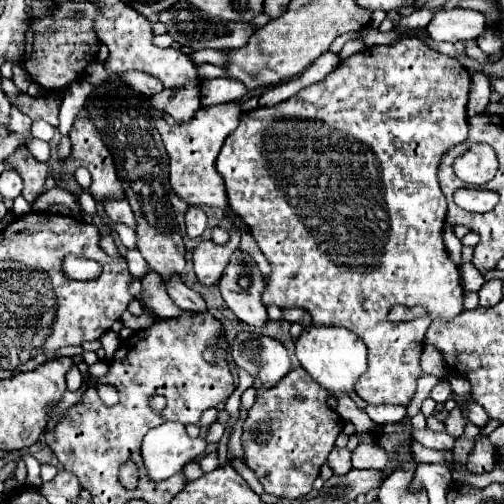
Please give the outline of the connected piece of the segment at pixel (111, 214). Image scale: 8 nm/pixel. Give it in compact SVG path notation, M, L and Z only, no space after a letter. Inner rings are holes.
M105 199L103 207L105 207L105 213L107 213L107 217L111 221L125 223L125 225L129 225L129 227L135 229L135 217L133 217L133 211L131 211L131 207L129 207L129 203L125 199L121 199L121 201Z

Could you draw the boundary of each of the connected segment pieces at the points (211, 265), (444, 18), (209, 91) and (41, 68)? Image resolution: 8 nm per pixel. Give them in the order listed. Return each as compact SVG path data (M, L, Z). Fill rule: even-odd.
M239 235L237 243L229 241L227 245L217 245L213 241L199 241L193 251L193 271L199 283L215 285L237 247L239 247Z
M439 9L431 23L427 25L427 33L433 41L469 41L477 39L485 31L485 15L471 9Z
M211 79L201 85L201 105L209 107L215 103L229 103L237 101L243 95L247 95L247 89L239 81L231 79Z
M67 1L67 3L61 3L49 17L37 19L29 25L27 39L25 39L23 67L37 85L45 89L63 91L69 83L85 75L87 65L95 59L99 51L99 39L93 29L93 17L97 15L97 11L99 9L89 1L83 1L83 3ZM75 11L79 11L79 25L67 19L67 15L75 15Z

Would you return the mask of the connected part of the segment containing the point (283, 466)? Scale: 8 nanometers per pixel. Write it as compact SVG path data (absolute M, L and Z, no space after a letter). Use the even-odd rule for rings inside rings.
M301 367L289 371L275 387L257 395L243 425L243 449L247 467L255 471L267 493L299 499L311 493L321 465L335 447L343 419L327 407L327 393Z

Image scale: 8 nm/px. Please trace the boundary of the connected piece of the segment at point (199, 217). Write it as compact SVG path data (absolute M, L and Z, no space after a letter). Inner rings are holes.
M193 207L185 213L185 225L187 225L187 235L195 239L203 235L203 231L207 229L207 215L199 207Z

